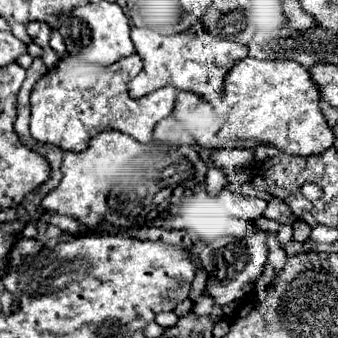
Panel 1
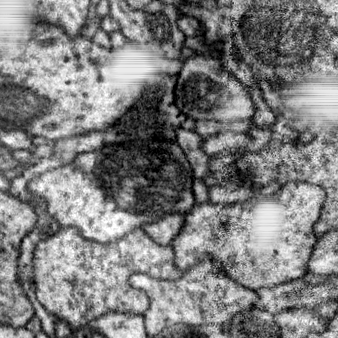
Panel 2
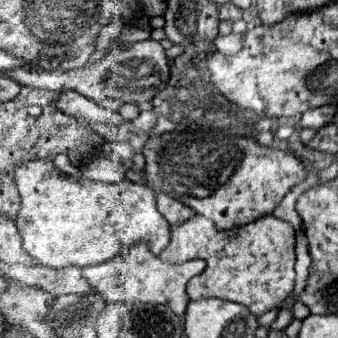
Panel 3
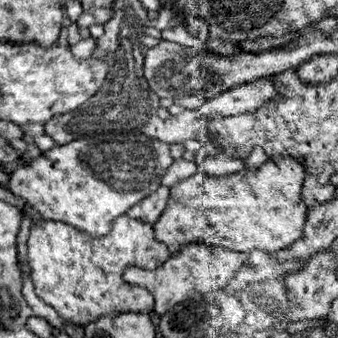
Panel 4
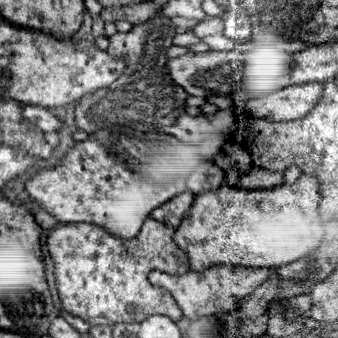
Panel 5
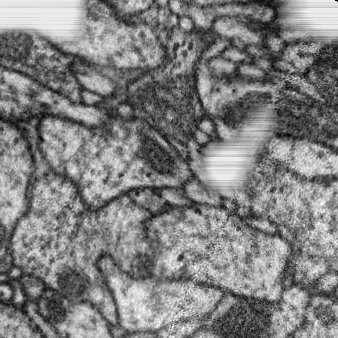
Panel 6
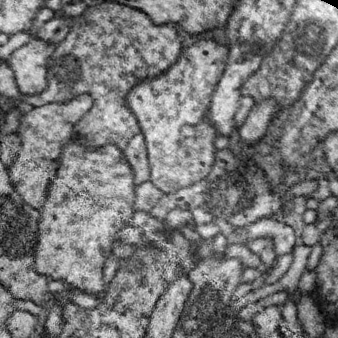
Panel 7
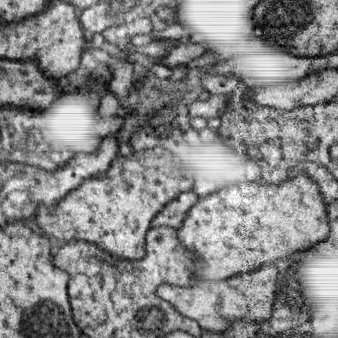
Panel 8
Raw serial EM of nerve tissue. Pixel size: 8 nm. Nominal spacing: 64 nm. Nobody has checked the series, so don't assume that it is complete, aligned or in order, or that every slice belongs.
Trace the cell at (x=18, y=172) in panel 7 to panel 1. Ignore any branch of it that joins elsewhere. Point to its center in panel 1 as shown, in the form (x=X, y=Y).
(x=194, y=60)

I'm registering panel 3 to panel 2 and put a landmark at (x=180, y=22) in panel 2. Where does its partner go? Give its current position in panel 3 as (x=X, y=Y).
(x=166, y=3)

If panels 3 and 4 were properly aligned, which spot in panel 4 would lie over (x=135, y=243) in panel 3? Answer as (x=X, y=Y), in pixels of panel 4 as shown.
(x=196, y=233)

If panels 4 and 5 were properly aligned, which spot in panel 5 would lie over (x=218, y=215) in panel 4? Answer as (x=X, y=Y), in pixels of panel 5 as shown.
(x=239, y=231)

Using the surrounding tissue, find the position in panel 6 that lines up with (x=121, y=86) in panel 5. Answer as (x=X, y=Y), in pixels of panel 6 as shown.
(x=165, y=81)

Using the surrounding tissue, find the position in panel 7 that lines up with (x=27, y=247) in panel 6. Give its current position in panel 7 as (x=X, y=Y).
(x=115, y=22)

